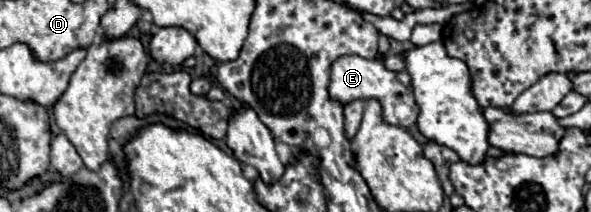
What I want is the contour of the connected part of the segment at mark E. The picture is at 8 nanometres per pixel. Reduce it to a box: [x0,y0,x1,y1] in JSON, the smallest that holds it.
[330,55,418,127]

